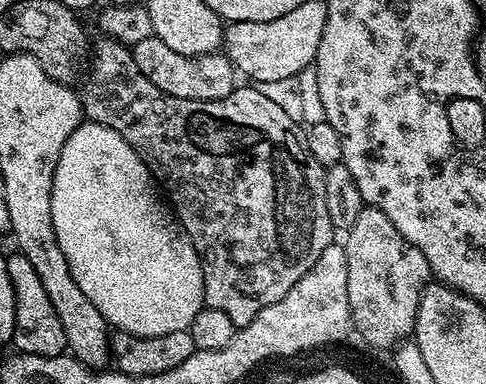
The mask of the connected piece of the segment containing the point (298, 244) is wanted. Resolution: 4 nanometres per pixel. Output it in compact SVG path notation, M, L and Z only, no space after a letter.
M116 39L95 40L90 55L92 68L84 79L84 91L79 92L83 118L119 131L150 168L200 258L205 307L226 313L238 329L250 325L258 312L282 301L322 257L322 249L334 242L326 210L326 168L310 157L301 124L286 117L252 85L237 86L218 101L170 97L138 73L130 48Z

